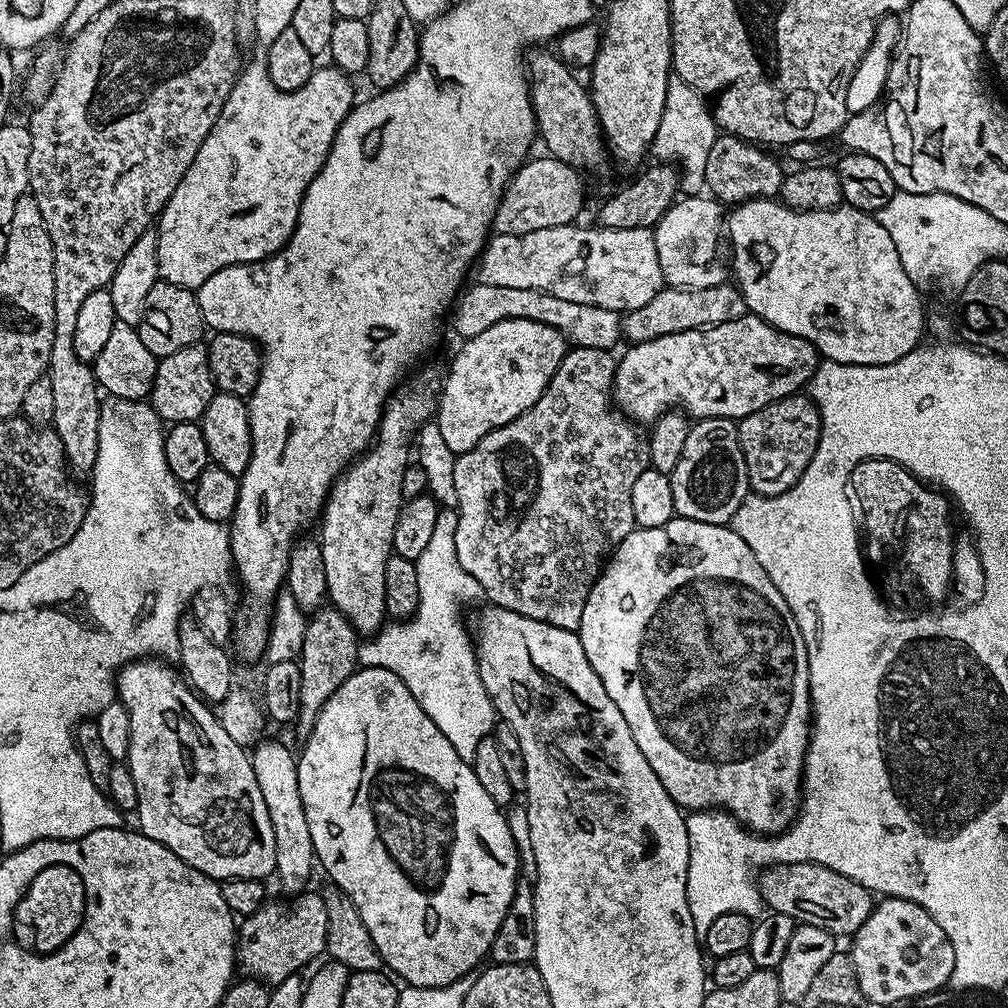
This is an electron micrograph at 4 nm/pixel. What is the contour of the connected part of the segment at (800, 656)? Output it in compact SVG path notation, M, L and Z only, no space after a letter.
M676 516L662 526L633 530L616 547L614 555L607 561L606 567L601 571L600 579L596 581L596 585L590 590L588 600L584 603L584 609L582 610L578 635L582 642L582 650L586 650L586 658L590 662L590 666L600 675L602 686L606 686L606 694L610 694L610 698L618 706L622 718L626 718L626 726L630 726L634 742L638 742L638 750L642 750L642 754L650 762L654 774L658 774L666 794L670 794L670 798L675 804L680 805L681 809L684 810L712 810L717 808L725 812L731 812L745 828L757 834L779 834L795 821L798 815L798 789L802 784L802 765L808 750L810 721L814 716L812 711L812 679L808 673L808 648L804 644L802 634L798 630L798 622L794 618L786 598L782 598L778 586L774 586L774 582L770 582L770 574L766 574L766 570L762 570L762 562L758 562L758 558L754 558L754 550L750 546L746 546L746 542L742 542L742 538L738 538L738 534L732 527L722 524L694 522L685 516Z

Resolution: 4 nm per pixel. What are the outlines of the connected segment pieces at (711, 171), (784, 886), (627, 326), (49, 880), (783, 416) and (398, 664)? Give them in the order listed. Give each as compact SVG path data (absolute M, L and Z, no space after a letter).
M717 135L714 146L710 146L710 158L706 158L704 182L707 191L728 206L742 204L745 200L779 197L786 168L783 168L768 152L771 151L767 147L744 140L740 136Z
M773 864L759 873L758 883L761 901L771 911L790 914L797 924L818 926L837 938L855 936L862 922L870 918L874 907L873 893L867 888L846 878L846 874L838 874L838 870L830 870L821 864Z
M725 282L709 288L661 288L646 306L627 313L622 320L622 336L632 344L650 342L662 334L678 334L682 330L709 328L722 322L730 322L742 318L748 312L746 302L742 298L735 283Z
M52 860L52 864L46 864L42 868L42 872L32 872L32 874L40 874L38 880L34 884L24 884L21 889L21 896L17 899L17 905L14 906L15 931L24 934L25 941L30 942L30 950L50 950L56 944L60 944L68 934L74 934L74 926L80 922L84 924L84 916L88 918L90 910L90 900L86 900L86 892L88 892L88 880L85 874L82 874L73 864L64 864L64 860Z
M808 394L787 396L738 422L740 445L746 458L749 489L757 497L771 498L790 490L806 470L820 441L820 411Z
M441 507L438 514L438 522L434 526L434 535L430 537L430 543L426 550L416 560L416 573L418 574L418 594L420 605L416 608L415 616L405 619L403 622L392 622L383 629L384 633L367 647L360 645L357 659L363 667L389 668L392 673L398 674L402 682L414 694L415 700L424 708L424 712L438 726L438 730L454 746L458 755L465 758L472 758L480 739L491 733L494 728L494 709L492 700L486 694L486 686L482 686L480 671L476 665L476 649L473 637L468 637L466 629L460 625L460 600L481 599L482 593L478 582L462 566L456 557L456 543L454 534L458 530L459 512L455 507Z

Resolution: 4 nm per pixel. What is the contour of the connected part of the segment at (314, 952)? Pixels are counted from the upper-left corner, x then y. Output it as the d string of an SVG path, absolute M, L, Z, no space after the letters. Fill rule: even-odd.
M318 891L297 895L287 908L284 904L265 903L239 925L236 937L236 964L245 977L255 978L262 968L262 958L270 958L272 986L297 975L303 964L319 961L326 952L326 902Z

